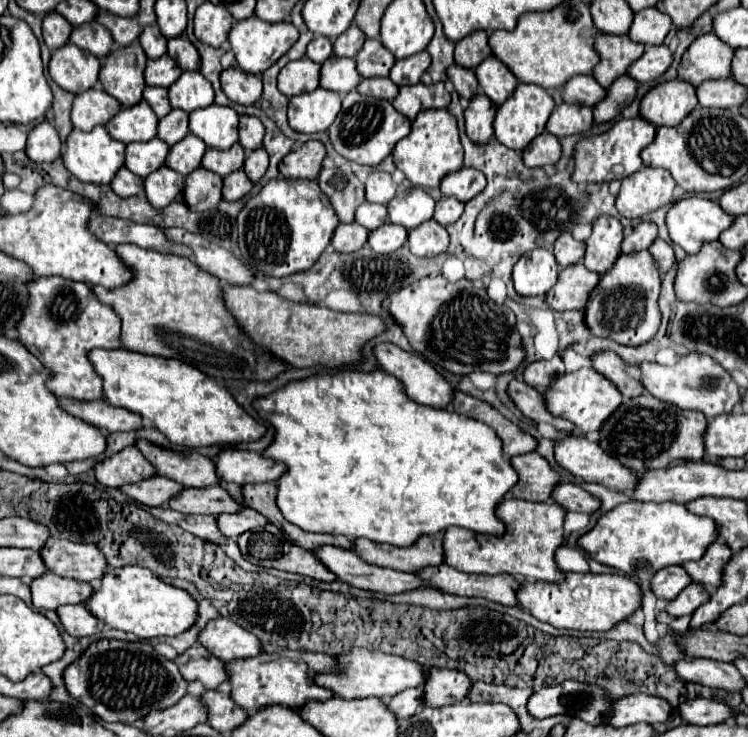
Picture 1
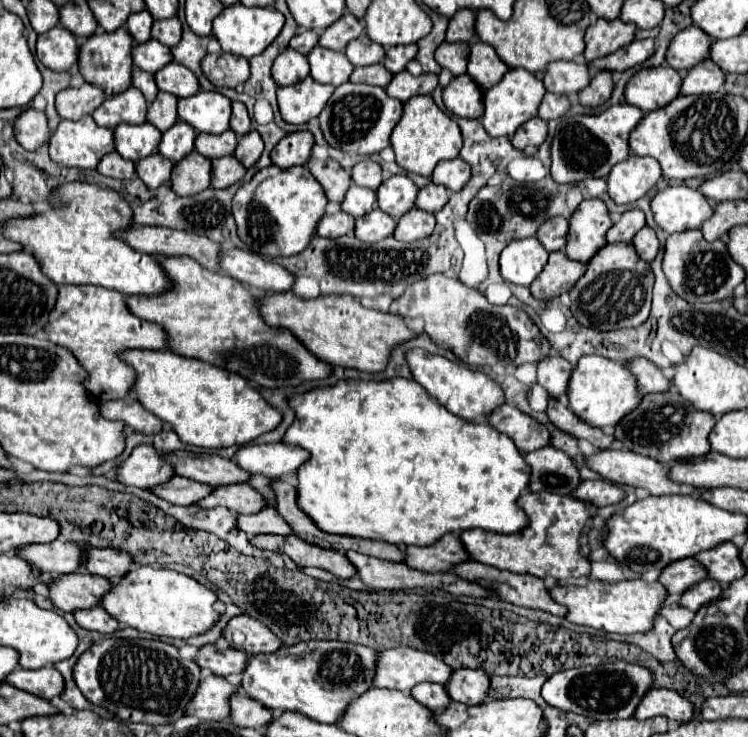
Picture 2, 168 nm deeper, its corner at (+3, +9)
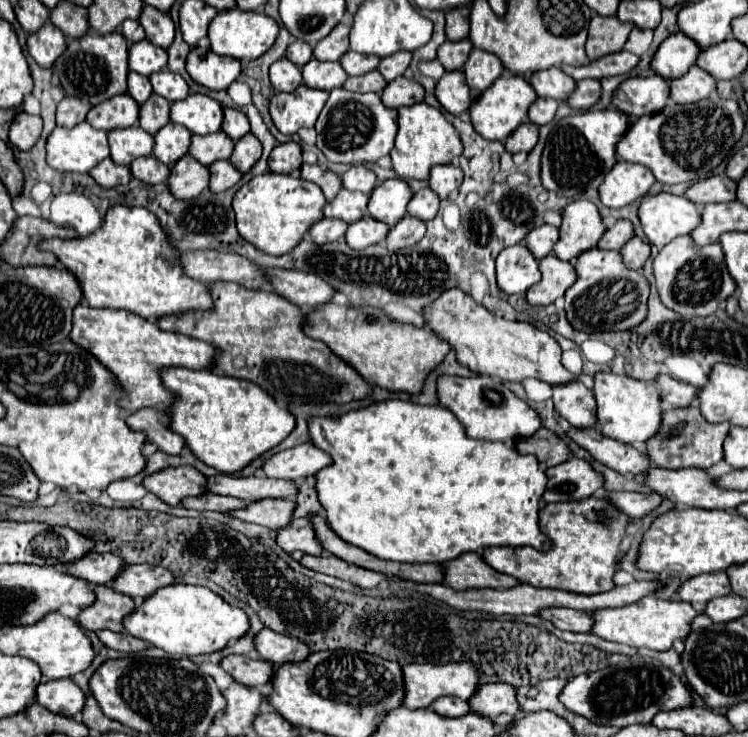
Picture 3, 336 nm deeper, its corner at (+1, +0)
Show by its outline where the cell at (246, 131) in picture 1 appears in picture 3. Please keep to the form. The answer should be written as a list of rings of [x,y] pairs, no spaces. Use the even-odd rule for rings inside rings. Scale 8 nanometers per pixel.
[[[222,106],[222,110],[224,110],[222,132],[226,132],[234,142],[250,132],[250,124],[248,124],[248,118],[244,112],[240,112],[236,108],[226,108],[226,106]]]

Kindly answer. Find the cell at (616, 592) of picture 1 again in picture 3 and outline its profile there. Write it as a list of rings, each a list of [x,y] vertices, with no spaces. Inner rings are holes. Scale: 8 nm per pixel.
[[[656,596],[642,598],[636,604],[624,608],[606,608],[592,612],[594,628],[592,632],[604,640],[620,642],[634,648],[652,648],[652,650],[670,650],[674,640],[686,640],[690,634],[690,624],[698,616],[698,612],[688,602],[674,602],[674,600],[660,600]]]

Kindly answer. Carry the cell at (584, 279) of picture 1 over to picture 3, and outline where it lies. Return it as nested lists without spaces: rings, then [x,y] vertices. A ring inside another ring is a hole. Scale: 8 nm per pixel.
[[[548,254],[546,258],[540,260],[540,270],[542,270],[540,282],[536,282],[526,292],[526,300],[532,306],[548,306],[548,304],[552,304],[556,298],[564,296],[564,292],[576,280],[574,266],[570,262],[562,262],[554,254]]]

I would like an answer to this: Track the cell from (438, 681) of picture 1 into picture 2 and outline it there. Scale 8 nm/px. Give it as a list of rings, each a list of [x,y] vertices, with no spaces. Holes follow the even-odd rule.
[[[454,669],[452,677],[446,683],[448,697],[452,701],[460,701],[466,705],[478,705],[484,701],[488,691],[488,675],[484,671],[474,669]]]

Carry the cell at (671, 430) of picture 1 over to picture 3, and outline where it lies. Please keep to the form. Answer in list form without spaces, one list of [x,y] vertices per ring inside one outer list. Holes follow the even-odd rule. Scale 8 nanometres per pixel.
[[[692,404],[688,408],[676,408],[676,410],[666,410],[662,428],[660,432],[650,438],[648,444],[648,456],[652,464],[660,468],[710,468],[722,460],[722,442],[728,434],[730,426],[724,424],[710,424],[702,418],[698,404]]]

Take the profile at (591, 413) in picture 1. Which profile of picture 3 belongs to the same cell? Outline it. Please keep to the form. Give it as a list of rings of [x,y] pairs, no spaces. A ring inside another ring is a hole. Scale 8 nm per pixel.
[[[600,372],[594,376],[594,396],[598,402],[598,430],[618,442],[644,444],[662,426],[662,400],[654,382]]]

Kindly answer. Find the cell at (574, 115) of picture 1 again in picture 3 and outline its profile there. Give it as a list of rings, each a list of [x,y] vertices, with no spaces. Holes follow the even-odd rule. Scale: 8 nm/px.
[[[536,98],[536,102],[530,106],[528,118],[530,118],[530,122],[534,122],[536,126],[548,124],[548,122],[554,118],[556,108],[558,108],[558,102],[556,102],[556,100],[552,100],[552,98]]]

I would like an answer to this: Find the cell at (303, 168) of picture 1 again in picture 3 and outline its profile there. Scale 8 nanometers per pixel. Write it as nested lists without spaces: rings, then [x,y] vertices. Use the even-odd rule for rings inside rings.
[[[296,142],[278,144],[268,158],[268,166],[278,174],[290,174],[298,170],[302,166],[302,148]]]

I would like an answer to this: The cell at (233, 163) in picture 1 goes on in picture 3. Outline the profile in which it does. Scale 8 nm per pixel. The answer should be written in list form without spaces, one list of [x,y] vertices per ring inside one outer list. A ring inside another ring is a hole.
[[[220,130],[218,134],[192,136],[188,154],[194,156],[202,166],[210,166],[216,160],[228,160],[234,150],[234,142]]]

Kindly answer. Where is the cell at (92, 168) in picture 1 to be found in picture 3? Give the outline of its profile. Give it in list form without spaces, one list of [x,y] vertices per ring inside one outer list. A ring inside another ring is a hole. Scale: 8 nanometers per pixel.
[[[80,122],[74,128],[56,126],[46,140],[46,162],[60,172],[90,172],[108,158],[108,138],[104,130]]]

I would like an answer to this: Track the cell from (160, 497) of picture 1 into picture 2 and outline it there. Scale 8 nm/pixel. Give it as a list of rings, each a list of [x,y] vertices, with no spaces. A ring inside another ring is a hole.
[[[176,475],[172,477],[172,481],[166,481],[164,485],[156,485],[156,489],[148,489],[148,491],[176,505],[192,505],[202,497],[206,497],[212,491],[212,487]]]

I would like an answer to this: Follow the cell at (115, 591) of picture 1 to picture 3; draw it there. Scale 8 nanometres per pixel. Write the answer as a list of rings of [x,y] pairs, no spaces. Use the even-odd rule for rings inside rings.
[[[174,584],[146,598],[128,618],[124,618],[124,628],[128,634],[170,654],[198,656],[224,650],[230,640],[242,638],[250,628],[250,620],[242,608],[228,604],[210,588]]]

